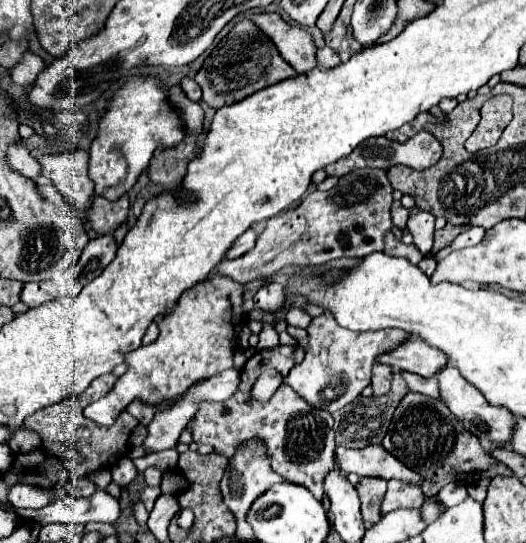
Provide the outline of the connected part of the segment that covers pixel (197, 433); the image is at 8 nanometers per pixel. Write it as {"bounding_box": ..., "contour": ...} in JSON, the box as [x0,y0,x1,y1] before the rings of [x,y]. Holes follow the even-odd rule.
{"bounding_box":[186,345,336,501],"contour":[[[278,345],[274,349],[256,351],[246,361],[244,369],[240,371],[238,391],[228,401],[222,401],[222,403],[212,403],[212,401],[200,403],[200,409],[196,411],[196,415],[192,417],[192,421],[188,423],[186,429],[192,433],[194,443],[212,445],[214,451],[224,455],[224,457],[232,457],[236,447],[250,437],[264,439],[266,447],[268,447],[268,453],[272,457],[272,469],[282,479],[286,479],[290,483],[304,485],[318,501],[322,501],[322,497],[324,497],[322,477],[328,471],[328,463],[332,463],[334,449],[336,449],[332,415],[328,411],[322,411],[322,409],[312,409],[288,383],[282,383],[278,387],[278,391],[274,393],[274,397],[266,403],[258,403],[258,401],[250,399],[252,383],[262,373],[264,365],[272,365],[284,377],[288,377],[290,369],[296,363],[300,363],[302,359],[304,359],[304,349],[300,345],[298,347]],[[278,361],[284,361],[284,367]],[[328,457],[330,457],[330,461],[328,461]]]}

